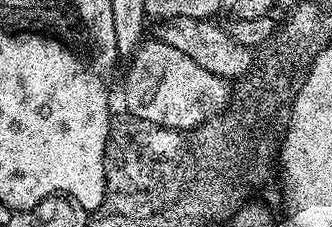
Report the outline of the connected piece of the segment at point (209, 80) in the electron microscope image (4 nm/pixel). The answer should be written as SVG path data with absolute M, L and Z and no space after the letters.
M159 39L145 40L131 54L132 62L128 65L128 74L124 77L124 105L137 121L149 121L164 129L193 129L211 119L225 108L230 97L230 85L225 78L206 71L206 67L198 67L190 55L182 55L182 51L170 47Z

